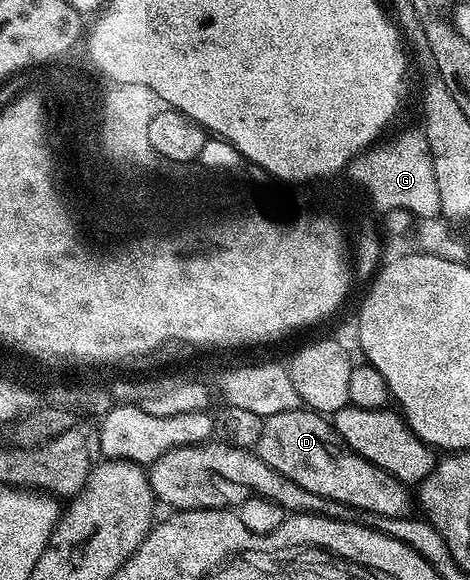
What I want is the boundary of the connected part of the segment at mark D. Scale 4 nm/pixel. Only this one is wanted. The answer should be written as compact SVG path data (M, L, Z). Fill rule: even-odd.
M299 409L265 416L256 454L276 473L288 477L288 481L296 481L300 489L353 507L355 512L408 517L415 510L416 499L411 488L392 477L392 473L372 465L372 461L364 461L360 453L348 449L325 414Z

